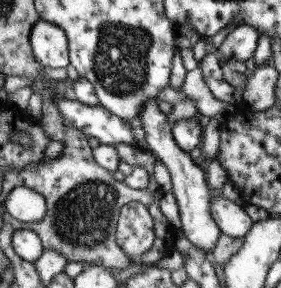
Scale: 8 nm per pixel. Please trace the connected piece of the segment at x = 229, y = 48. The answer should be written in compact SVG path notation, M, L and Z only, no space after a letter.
M237 26L224 37L217 48L219 62L226 57L234 57L242 62L252 57L258 36L259 34L252 26Z

